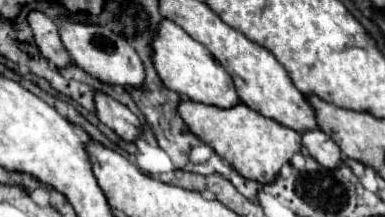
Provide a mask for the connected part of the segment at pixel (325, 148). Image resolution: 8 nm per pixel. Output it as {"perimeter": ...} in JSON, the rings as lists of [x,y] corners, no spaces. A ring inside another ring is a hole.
{"perimeter":[[[314,129],[314,131],[304,133],[302,135],[302,145],[322,167],[326,167],[326,169],[340,167],[342,151],[324,131]]]}

